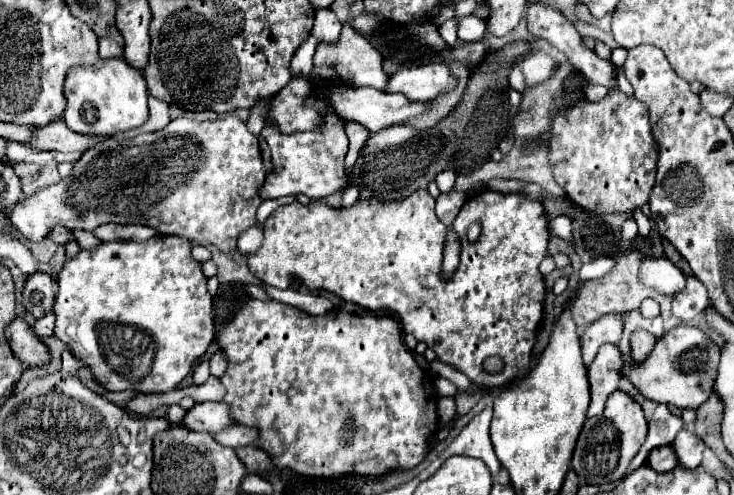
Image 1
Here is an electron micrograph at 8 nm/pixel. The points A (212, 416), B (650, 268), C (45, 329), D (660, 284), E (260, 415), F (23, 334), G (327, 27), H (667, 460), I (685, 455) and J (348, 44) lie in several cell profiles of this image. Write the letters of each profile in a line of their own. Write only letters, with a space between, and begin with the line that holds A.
A
B D
C
E
F
G
H
I
J

